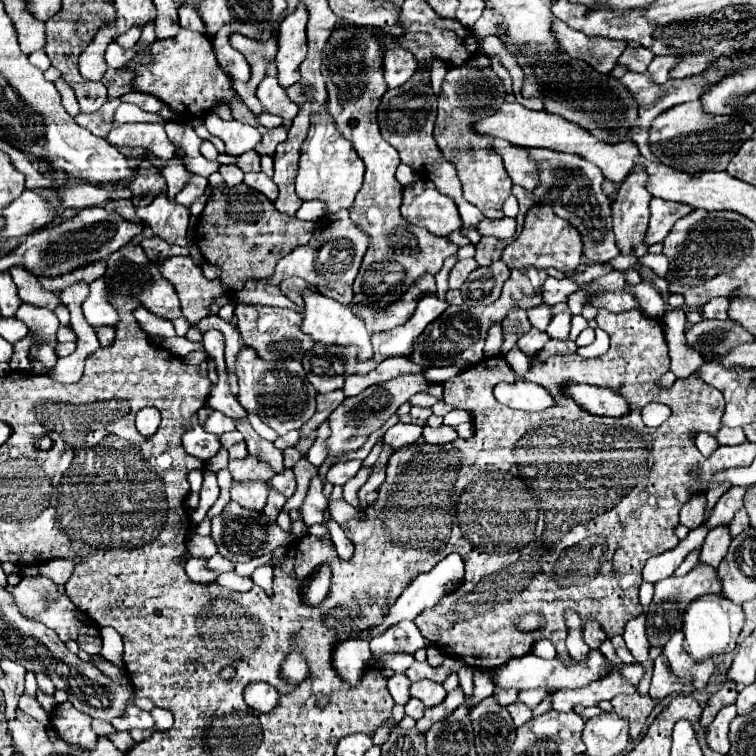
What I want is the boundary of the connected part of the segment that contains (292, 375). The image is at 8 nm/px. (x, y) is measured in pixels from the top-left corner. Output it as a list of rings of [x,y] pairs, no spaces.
[[[241,348],[237,356],[237,376],[239,376],[239,402],[247,412],[257,414],[267,426],[271,426],[279,436],[293,428],[301,428],[311,414],[315,414],[315,388],[305,380],[305,370],[297,360],[265,362],[255,350]]]

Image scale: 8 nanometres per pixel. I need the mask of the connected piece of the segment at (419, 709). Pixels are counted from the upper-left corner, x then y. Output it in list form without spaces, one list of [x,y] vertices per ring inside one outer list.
[[[411,698],[411,700],[405,704],[405,714],[411,716],[411,718],[415,718],[415,720],[419,720],[419,718],[423,716],[423,710],[425,710],[425,706],[423,706],[423,702],[419,702],[417,698]]]

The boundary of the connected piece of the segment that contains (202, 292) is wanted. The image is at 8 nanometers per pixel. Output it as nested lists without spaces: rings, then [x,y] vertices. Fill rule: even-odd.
[[[169,256],[159,260],[161,274],[173,284],[179,300],[183,316],[197,324],[207,316],[213,296],[223,296],[225,288],[221,280],[207,280],[199,266],[193,264],[189,256]]]

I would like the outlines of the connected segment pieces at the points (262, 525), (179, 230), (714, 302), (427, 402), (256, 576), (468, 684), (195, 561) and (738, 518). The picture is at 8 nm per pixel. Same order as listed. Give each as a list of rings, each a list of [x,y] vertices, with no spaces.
[[[229,502],[225,510],[211,520],[211,538],[215,540],[219,554],[231,562],[249,562],[255,556],[263,556],[273,552],[281,544],[289,544],[291,536],[285,534],[277,524],[271,524],[263,512],[245,510],[237,502]]]
[[[157,196],[149,206],[137,208],[137,218],[169,244],[187,246],[189,210],[167,196]]]
[[[711,298],[703,306],[703,318],[727,318],[729,298]]]
[[[421,392],[421,394],[415,394],[415,396],[411,396],[409,398],[409,404],[411,406],[433,406],[433,404],[437,404],[437,398],[435,396],[431,396],[431,394],[425,394],[425,392]]]
[[[271,564],[259,566],[259,568],[253,572],[251,580],[253,580],[257,586],[261,586],[265,592],[269,592],[269,590],[271,590],[271,584],[273,584],[273,578],[271,578]]]
[[[464,665],[463,668],[457,672],[459,684],[461,684],[461,688],[463,688],[463,692],[467,698],[473,694],[473,672],[475,672],[475,670],[467,665]]]
[[[189,558],[185,564],[185,572],[197,584],[213,584],[217,578],[215,572],[209,572],[205,568],[205,560],[201,560],[201,558]]]
[[[739,510],[737,514],[735,514],[735,518],[733,518],[733,522],[731,522],[731,526],[729,526],[729,530],[731,530],[731,536],[733,538],[737,538],[741,532],[745,532],[749,528],[749,518],[747,518],[747,512],[745,510]]]

